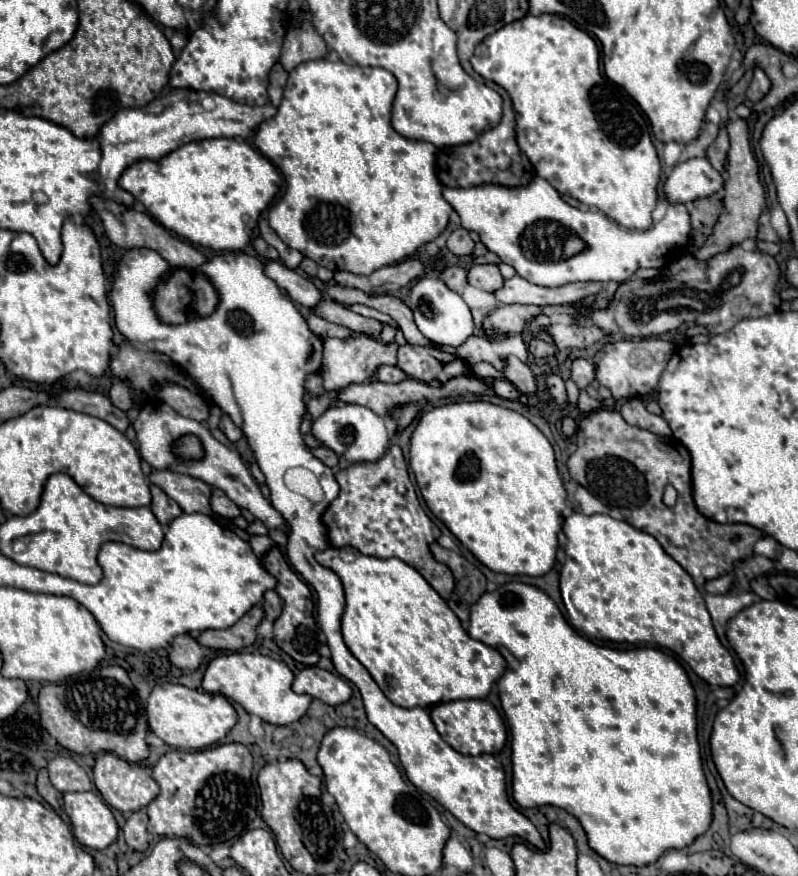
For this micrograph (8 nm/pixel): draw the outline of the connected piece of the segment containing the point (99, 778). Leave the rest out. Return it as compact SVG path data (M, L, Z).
M98 753L96 755L96 765L94 765L94 785L98 787L100 795L104 797L104 801L126 813L126 811L138 811L142 807L146 807L160 791L158 783L138 765L138 763L128 763L126 759L114 755L114 753Z

